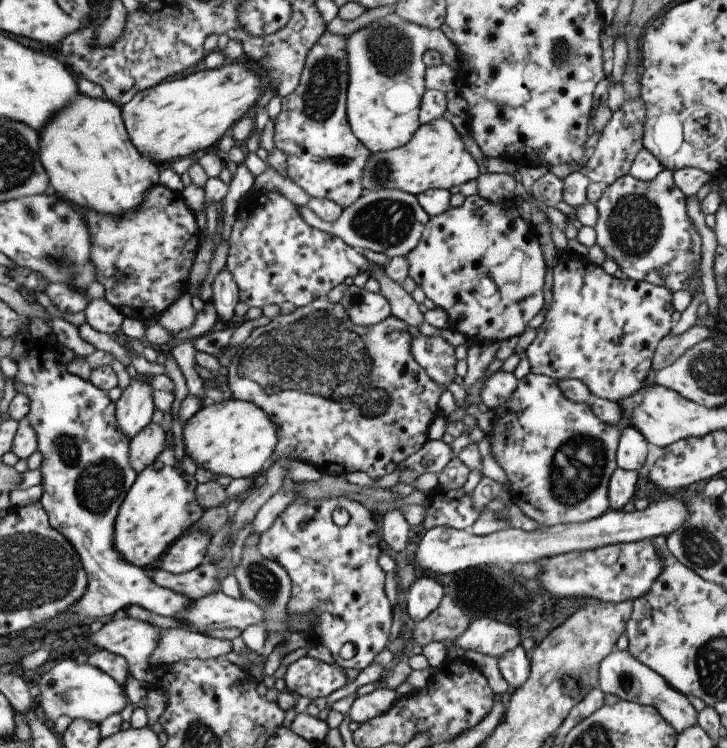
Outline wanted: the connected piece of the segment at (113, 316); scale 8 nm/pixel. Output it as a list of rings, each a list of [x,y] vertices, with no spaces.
[[[104,297],[92,299],[83,310],[85,322],[97,332],[113,335],[119,330],[119,325],[123,322],[124,316],[111,306]]]

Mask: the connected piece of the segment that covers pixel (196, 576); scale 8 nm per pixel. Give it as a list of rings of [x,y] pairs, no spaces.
[[[207,562],[179,574],[171,574],[162,568],[155,568],[154,576],[150,579],[158,587],[169,589],[194,601],[207,593],[220,590],[219,582],[215,582],[216,569],[216,566]]]

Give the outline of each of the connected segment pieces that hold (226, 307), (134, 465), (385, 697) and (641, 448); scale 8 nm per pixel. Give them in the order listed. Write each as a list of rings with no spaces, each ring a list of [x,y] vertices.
[[[225,268],[221,269],[214,278],[212,291],[209,302],[214,306],[218,320],[227,322],[234,315],[233,308],[238,302],[238,290]]]
[[[151,422],[129,439],[128,459],[130,467],[136,474],[157,458],[163,450],[163,442],[165,442],[165,434],[161,426]]]
[[[377,687],[366,695],[358,696],[349,707],[347,716],[353,722],[365,722],[383,714],[396,698],[393,689]]]
[[[627,425],[620,430],[616,446],[616,466],[626,471],[636,471],[643,466],[647,441],[643,435]]]

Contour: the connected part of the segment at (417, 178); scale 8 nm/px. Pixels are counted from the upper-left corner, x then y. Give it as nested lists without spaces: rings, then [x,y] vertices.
[[[443,117],[420,124],[411,138],[396,149],[370,153],[360,183],[364,192],[379,189],[395,189],[417,196],[429,189],[445,189],[459,186],[480,173],[473,158],[465,151],[461,136]]]

